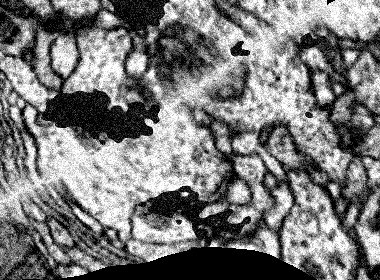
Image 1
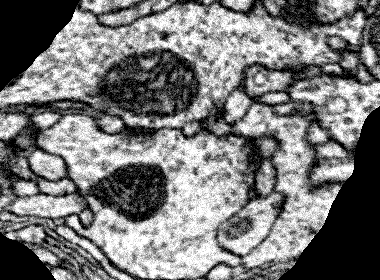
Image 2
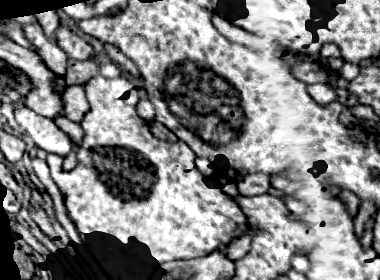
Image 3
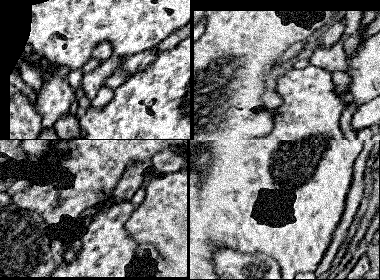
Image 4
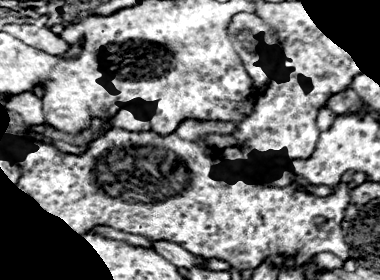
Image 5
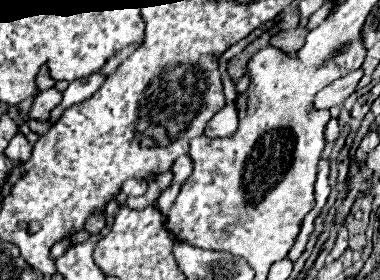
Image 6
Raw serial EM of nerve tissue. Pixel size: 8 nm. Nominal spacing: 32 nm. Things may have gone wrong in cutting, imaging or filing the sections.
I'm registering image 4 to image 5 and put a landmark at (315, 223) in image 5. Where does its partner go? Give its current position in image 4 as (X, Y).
(61, 196)

